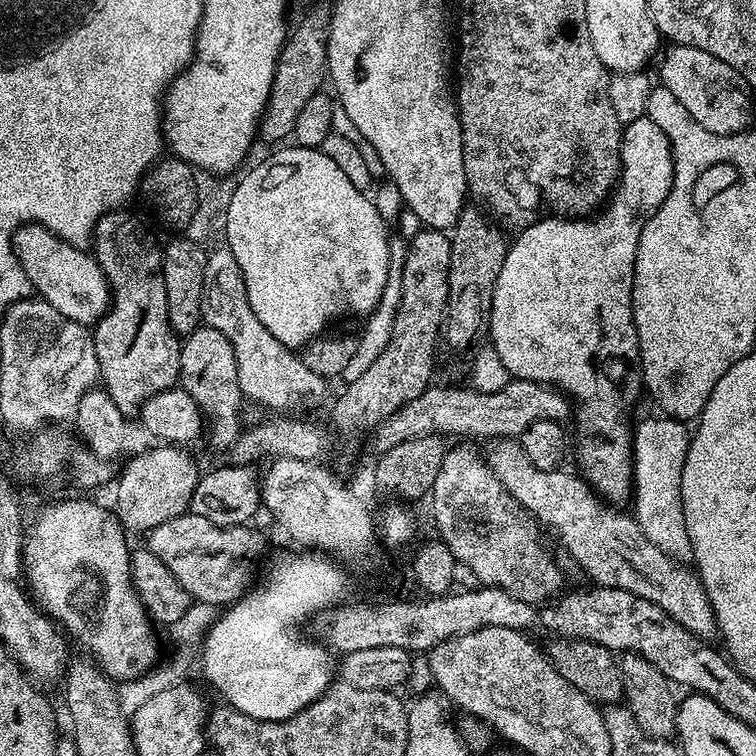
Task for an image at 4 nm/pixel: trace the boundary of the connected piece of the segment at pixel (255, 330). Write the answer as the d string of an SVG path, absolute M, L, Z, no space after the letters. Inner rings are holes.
M227 246L208 252L198 312L205 325L220 331L229 340L237 360L238 386L249 401L257 400L268 408L277 408L280 414L292 414L306 393L315 389L319 375L308 369L293 349L278 342L278 338L258 322L254 310L250 310L242 270L238 270L238 262L234 262L234 254Z

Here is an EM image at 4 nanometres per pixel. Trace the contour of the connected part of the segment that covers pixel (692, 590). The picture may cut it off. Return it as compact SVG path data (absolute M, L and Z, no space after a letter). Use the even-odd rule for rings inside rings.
M500 438L495 441L492 453L486 459L502 486L512 495L513 501L527 513L533 512L552 528L560 544L580 563L580 568L602 588L616 588L619 584L644 594L644 600L654 598L662 602L660 608L676 623L701 638L716 636L716 615L707 606L706 594L699 575L691 567L679 564L674 558L662 554L638 526L635 515L615 512L593 489L587 480L575 471L538 470L526 458L519 439Z

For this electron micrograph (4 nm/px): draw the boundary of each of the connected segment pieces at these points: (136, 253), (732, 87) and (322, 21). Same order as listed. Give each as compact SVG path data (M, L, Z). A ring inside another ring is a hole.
M124 211L108 212L92 231L90 248L108 279L110 303L91 333L103 391L125 418L132 418L154 394L177 387L182 340L170 326L164 275L160 272L161 245L156 245L138 217Z
M671 45L668 48L660 62L659 83L670 90L673 99L682 104L700 128L718 136L731 136L751 125L748 114L749 93L738 83L738 72L709 51L684 45Z
M327 3L312 8L300 20L296 29L287 33L280 56L276 60L275 76L272 79L267 106L258 125L258 134L273 144L291 137L294 120L306 102L317 95L320 76L323 77L328 67L328 21L330 8Z

